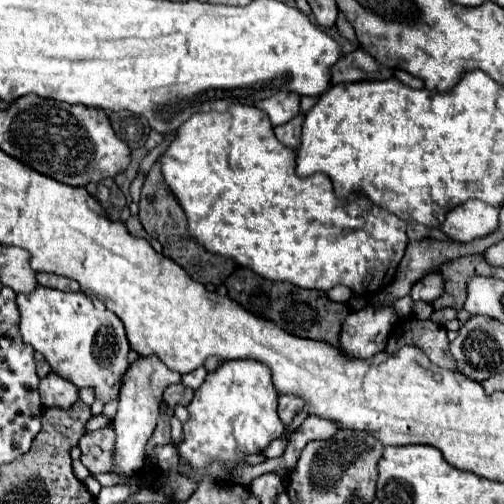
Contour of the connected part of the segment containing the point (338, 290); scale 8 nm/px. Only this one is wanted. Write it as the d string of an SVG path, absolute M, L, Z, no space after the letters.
M338 285L338 287L330 289L330 291L328 291L328 295L330 295L330 299L332 299L332 301L348 303L348 301L350 301L350 297L352 297L354 293L350 291L350 287L342 287L342 285Z

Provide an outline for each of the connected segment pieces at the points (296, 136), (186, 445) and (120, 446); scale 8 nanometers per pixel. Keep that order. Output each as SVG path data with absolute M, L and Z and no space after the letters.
M296 115L292 121L288 121L288 123L280 125L280 127L276 127L276 129L274 129L274 133L276 133L278 141L280 141L280 143L284 143L284 145L286 145L286 147L290 147L290 149L298 149L298 145L300 145L302 119L304 119L302 115Z
M242 359L222 363L216 371L208 373L206 381L188 405L190 417L184 423L184 437L174 443L180 459L192 467L190 477L200 483L208 477L208 467L218 461L222 465L220 479L234 483L234 471L238 465L248 465L246 455L262 453L276 437L284 435L286 427L276 409L278 393L266 365L252 359Z
M140 357L136 363L130 365L124 385L120 389L120 405L118 413L112 421L116 431L116 447L114 447L114 469L110 471L116 477L134 477L142 471L146 459L146 443L150 441L156 419L158 419L158 403L162 399L162 391L172 385L180 383L180 375L170 371L160 359L156 357Z

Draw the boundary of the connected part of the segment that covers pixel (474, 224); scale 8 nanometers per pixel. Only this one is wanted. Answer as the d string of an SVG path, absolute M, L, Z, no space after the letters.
M470 199L446 215L442 231L462 243L482 239L498 229L498 213L498 207L480 199Z

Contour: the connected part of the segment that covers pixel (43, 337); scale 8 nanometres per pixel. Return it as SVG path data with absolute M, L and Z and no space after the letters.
M38 285L32 293L18 293L20 335L50 363L52 371L72 381L76 387L94 387L96 397L106 403L118 397L114 387L128 369L126 333L122 321L106 311L98 299L90 299L80 291L58 291Z

